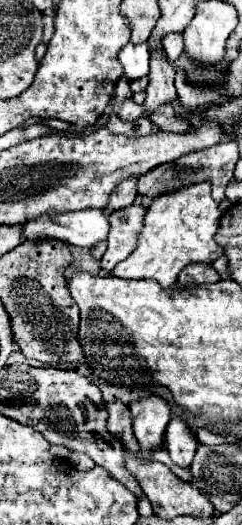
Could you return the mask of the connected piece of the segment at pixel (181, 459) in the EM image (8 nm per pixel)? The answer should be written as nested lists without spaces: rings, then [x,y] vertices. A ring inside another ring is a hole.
[[[173,416],[171,422],[167,424],[167,432],[165,432],[165,448],[171,456],[173,462],[177,462],[179,466],[187,468],[195,456],[199,442],[195,438],[195,434],[189,430],[189,426],[181,420],[181,416]]]

